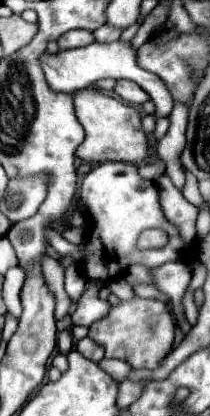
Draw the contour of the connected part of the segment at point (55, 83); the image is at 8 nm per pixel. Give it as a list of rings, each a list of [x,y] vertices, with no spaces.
[[[114,41],[114,43],[92,43],[88,47],[80,47],[80,49],[66,49],[66,51],[60,51],[56,55],[52,53],[42,53],[40,55],[40,65],[42,65],[42,71],[44,71],[44,77],[48,81],[48,87],[52,91],[64,91],[64,93],[74,93],[74,91],[80,91],[80,89],[86,89],[90,87],[92,83],[96,83],[98,79],[104,79],[104,77],[110,77],[110,79],[130,79],[134,83],[138,83],[148,95],[150,99],[154,101],[156,105],[156,111],[154,111],[154,117],[160,119],[160,117],[168,117],[174,103],[172,103],[172,95],[168,93],[166,85],[160,81],[158,75],[150,73],[150,71],[144,71],[136,65],[136,51],[130,47],[130,43],[120,43],[120,41]]]

